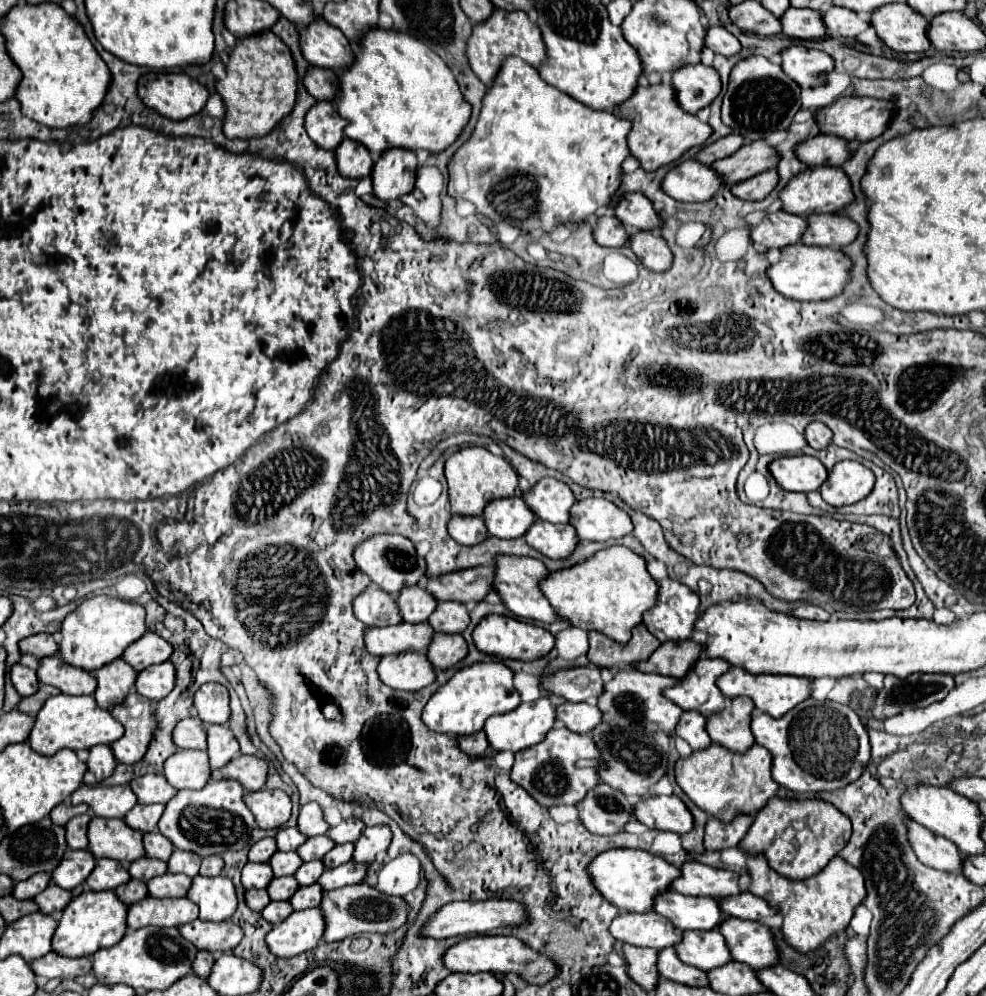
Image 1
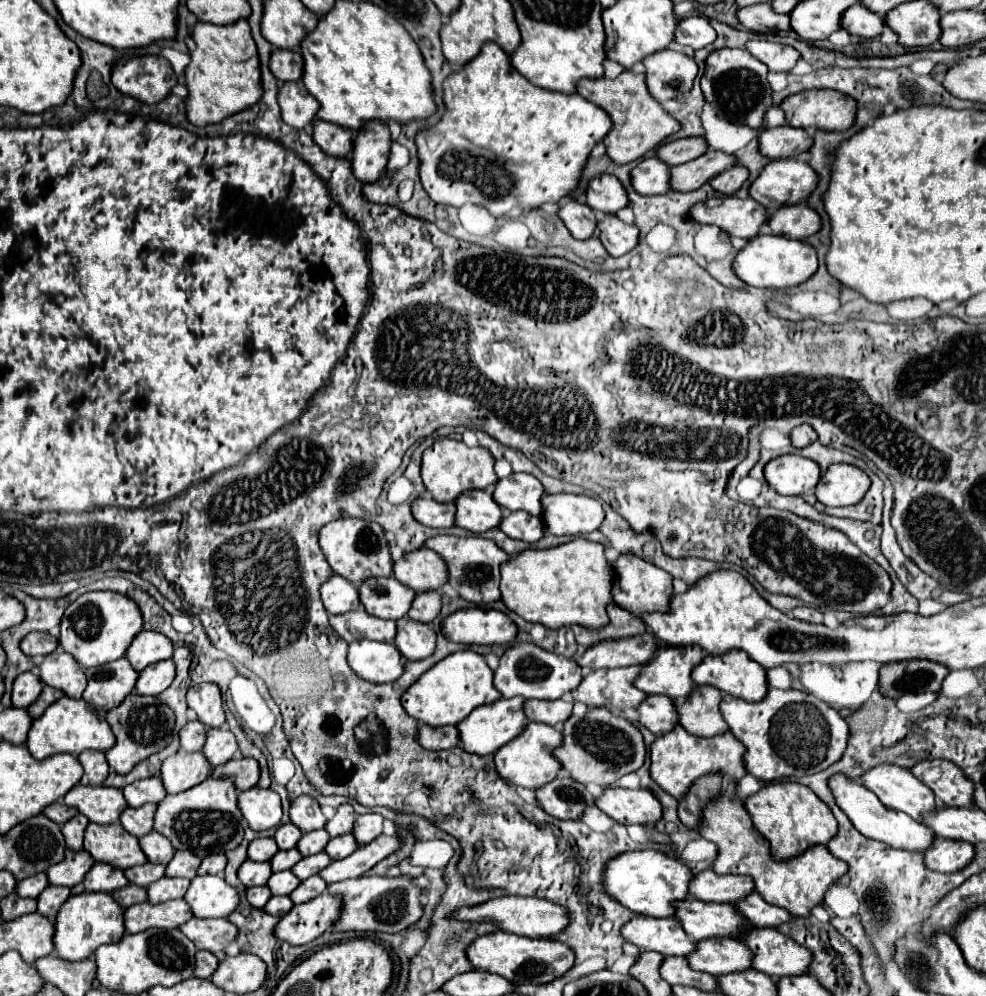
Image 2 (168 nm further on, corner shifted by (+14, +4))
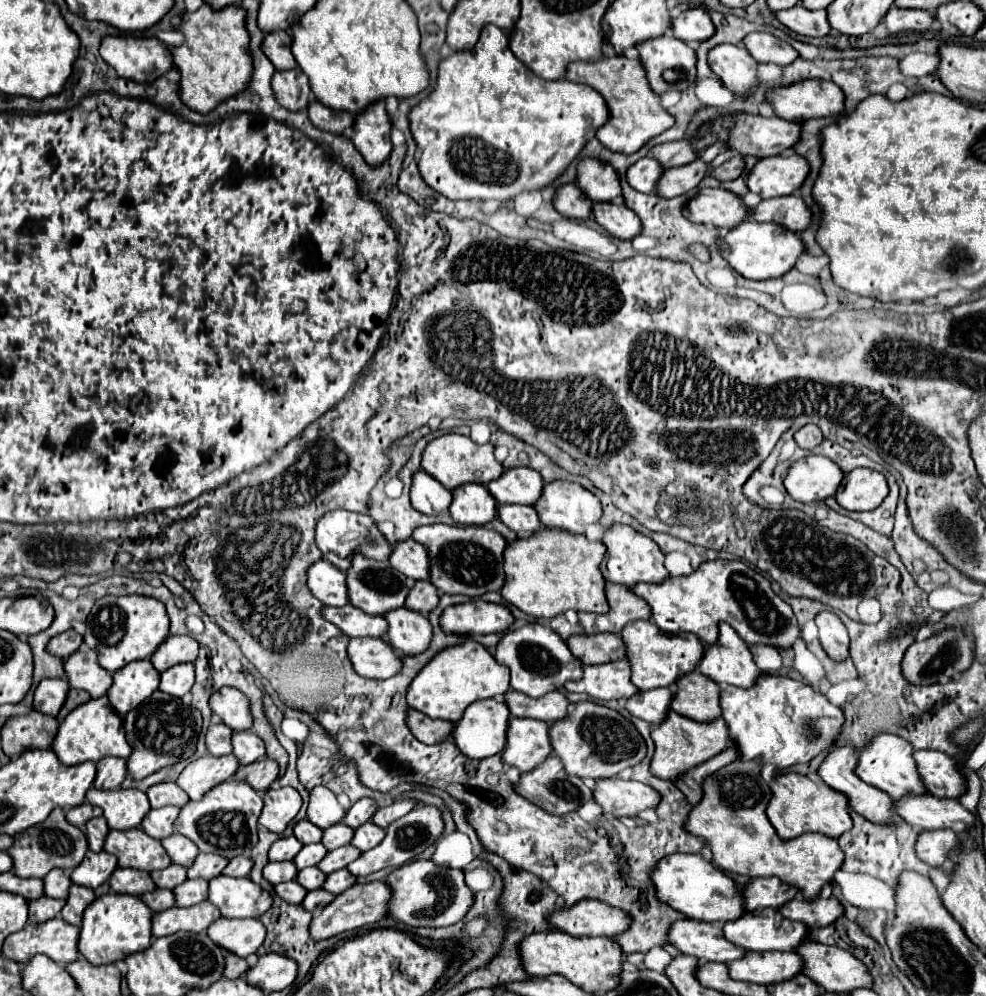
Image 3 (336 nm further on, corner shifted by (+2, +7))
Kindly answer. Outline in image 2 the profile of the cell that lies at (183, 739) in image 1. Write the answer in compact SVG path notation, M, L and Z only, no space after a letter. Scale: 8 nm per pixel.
M198 720L188 722L188 724L178 732L182 750L186 750L186 752L198 752L198 750L202 750L204 738L206 738L204 732L206 732L206 726L204 726L202 722L198 722Z

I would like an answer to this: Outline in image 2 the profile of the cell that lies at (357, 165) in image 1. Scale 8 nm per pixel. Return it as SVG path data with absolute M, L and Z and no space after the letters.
M314 120L314 142L324 150L324 154L334 158L346 158L352 150L352 132L342 126L332 126L330 122Z

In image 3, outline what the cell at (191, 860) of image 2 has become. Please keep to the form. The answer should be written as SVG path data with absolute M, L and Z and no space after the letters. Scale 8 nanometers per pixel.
M200 853L194 861L194 865L188 869L188 879L196 879L196 877L202 877L202 879L214 879L218 875L222 875L224 867L228 865L228 859L220 857L220 855L208 855L208 853Z

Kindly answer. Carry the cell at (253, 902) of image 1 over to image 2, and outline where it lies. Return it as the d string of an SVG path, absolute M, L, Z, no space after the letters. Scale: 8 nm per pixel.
M254 886L254 888L246 888L246 900L250 902L252 908L262 908L268 898L270 898L270 890L266 886Z

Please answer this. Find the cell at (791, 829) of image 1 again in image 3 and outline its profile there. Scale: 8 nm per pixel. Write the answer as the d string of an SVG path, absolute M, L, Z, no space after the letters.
M780 773L770 783L772 799L768 805L768 819L774 825L780 839L794 839L808 831L822 833L826 837L838 839L842 833L852 829L852 817L848 813L848 797L824 783L814 783L810 777L800 773Z

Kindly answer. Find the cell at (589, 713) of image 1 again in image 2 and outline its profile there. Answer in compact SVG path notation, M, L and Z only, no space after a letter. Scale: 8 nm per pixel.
M570 698L558 700L526 700L524 712L532 722L544 722L550 726L564 724L572 714L574 702Z

